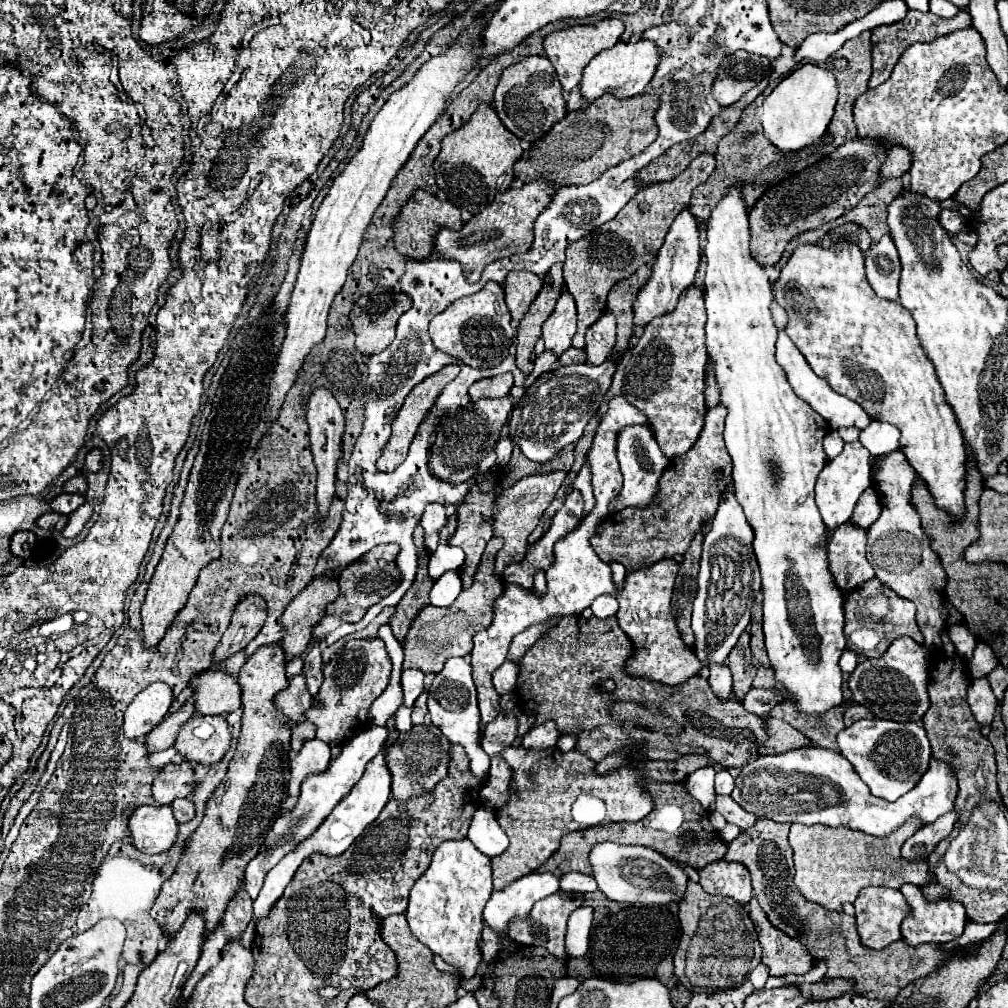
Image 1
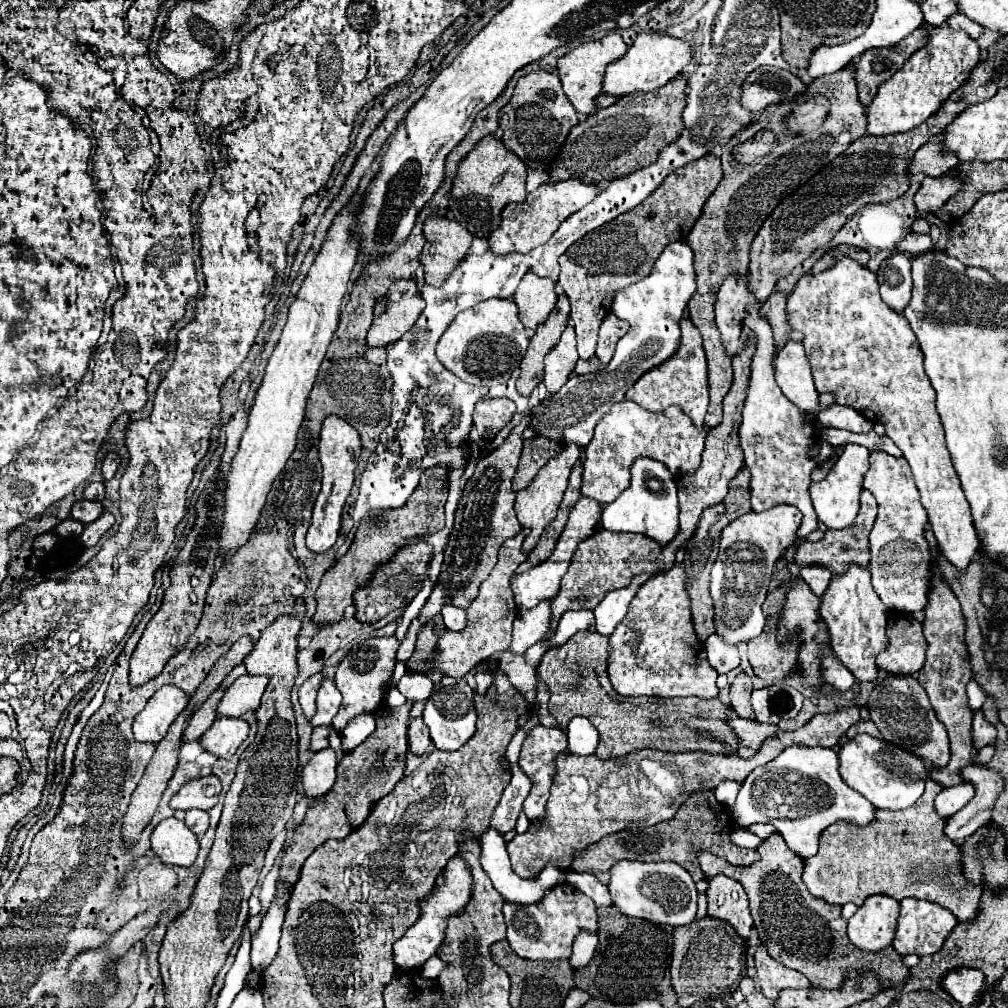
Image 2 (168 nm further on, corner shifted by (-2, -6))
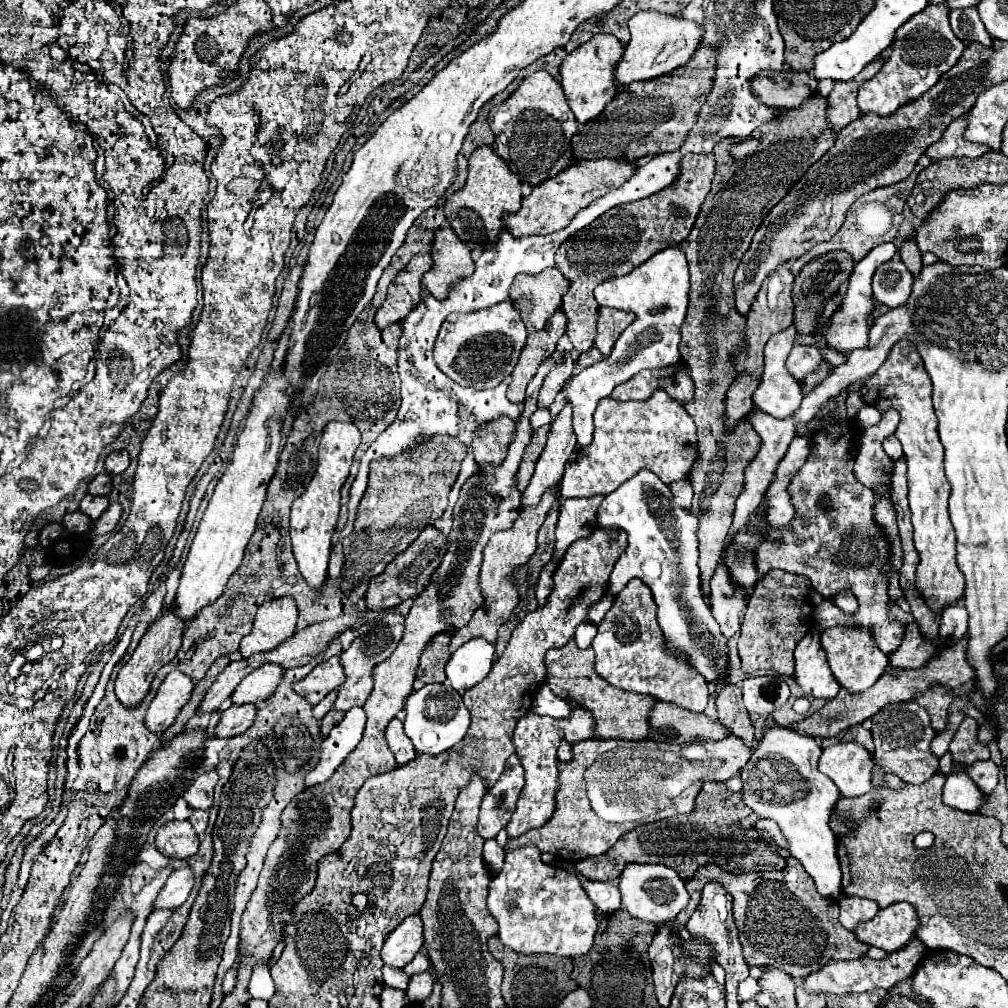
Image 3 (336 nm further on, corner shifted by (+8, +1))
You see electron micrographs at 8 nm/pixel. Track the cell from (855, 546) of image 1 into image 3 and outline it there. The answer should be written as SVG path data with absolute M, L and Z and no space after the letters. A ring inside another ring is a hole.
M834 626L820 634L820 642L828 654L828 664L832 668L834 678L840 686L848 692L864 692L868 690L888 668L886 654L876 646L868 628L854 628L854 626Z

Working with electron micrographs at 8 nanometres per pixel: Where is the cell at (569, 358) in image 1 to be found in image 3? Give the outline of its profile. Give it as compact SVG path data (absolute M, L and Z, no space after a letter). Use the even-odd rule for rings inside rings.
M590 348L588 352L584 352L584 354L580 354L578 356L578 360L576 360L576 364L580 366L580 368L586 368L586 366L592 366L592 364L596 364L596 362L600 362L604 356L596 350L596 348Z

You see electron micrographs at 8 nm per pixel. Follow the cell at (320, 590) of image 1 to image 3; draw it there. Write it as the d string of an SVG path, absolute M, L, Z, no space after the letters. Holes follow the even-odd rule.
M434 436L422 442L414 454L396 458L378 458L370 468L370 482L360 500L354 530L342 540L344 576L340 590L348 592L378 576L396 554L406 550L418 534L442 516L448 504L448 492L460 472L460 462L466 456L466 446L448 436Z

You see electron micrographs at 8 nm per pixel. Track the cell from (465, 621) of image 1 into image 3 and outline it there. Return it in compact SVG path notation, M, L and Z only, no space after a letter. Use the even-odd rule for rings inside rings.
M556 488L548 490L538 506L530 506L530 508L520 510L520 518L516 518L512 530L496 532L490 538L488 546L484 548L484 560L482 560L482 570L480 570L480 590L484 594L484 606L480 606L480 610L476 610L476 614L472 616L472 620L464 628L460 628L452 634L450 654L454 650L458 650L464 642L472 640L472 638L484 638L486 642L496 640L498 628L508 620L508 616L512 614L512 610L518 604L518 592L516 592L516 588L510 580L510 574L516 566L528 562L528 558L534 554L534 550L536 550L536 532L542 526L546 514L550 512L550 508L556 500L558 500L558 490Z

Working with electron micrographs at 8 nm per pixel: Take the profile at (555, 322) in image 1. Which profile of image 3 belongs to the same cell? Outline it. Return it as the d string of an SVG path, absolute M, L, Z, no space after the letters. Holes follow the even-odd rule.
M564 352L562 362L556 368L552 368L544 378L544 386L538 396L538 406L550 406L554 402L554 398L562 390L564 382L572 376L572 368L574 368L574 360L572 360L570 352Z

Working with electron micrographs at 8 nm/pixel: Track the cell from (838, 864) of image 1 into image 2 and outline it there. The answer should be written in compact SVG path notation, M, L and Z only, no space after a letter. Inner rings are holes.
M930 777L924 795L908 809L876 809L874 821L866 827L838 821L820 837L820 853L804 861L804 883L814 897L844 905L848 901L858 907L870 895L888 895L896 901L916 897L932 901L954 913L958 923L970 923L980 913L982 885L974 885L964 877L962 851L944 833L946 817L934 809L934 799L944 787Z

